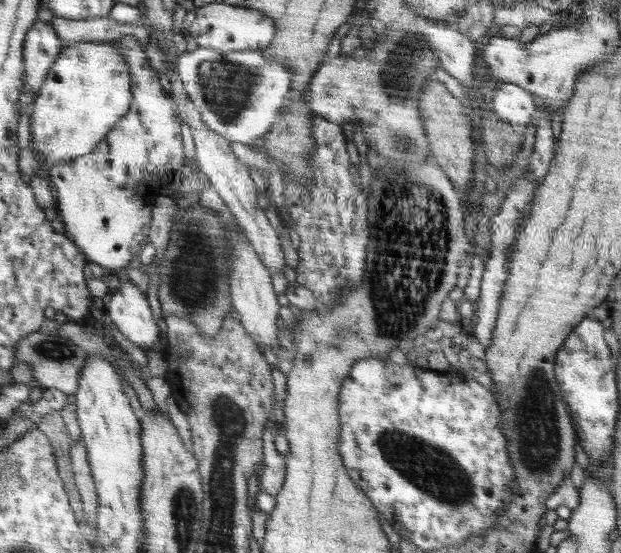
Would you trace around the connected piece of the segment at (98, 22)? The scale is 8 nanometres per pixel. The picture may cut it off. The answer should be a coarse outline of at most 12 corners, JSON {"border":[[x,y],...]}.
{"border":[[109,16],[51,23],[66,45],[114,42],[131,32]]}

